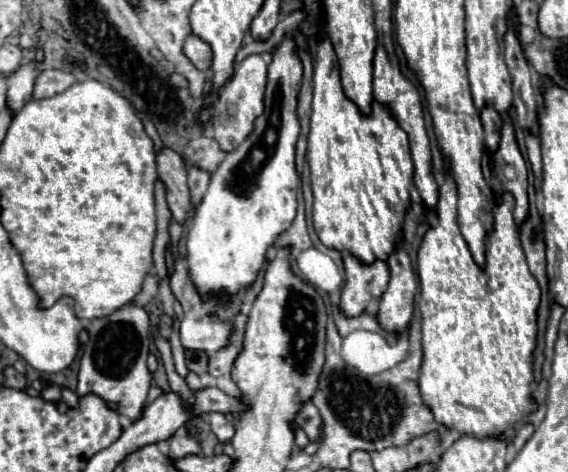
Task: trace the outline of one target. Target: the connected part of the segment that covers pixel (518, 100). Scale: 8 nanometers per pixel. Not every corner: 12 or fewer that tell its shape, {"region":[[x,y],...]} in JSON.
{"region":[[511,18],[505,64],[513,76],[517,124],[537,132],[531,68]]}

